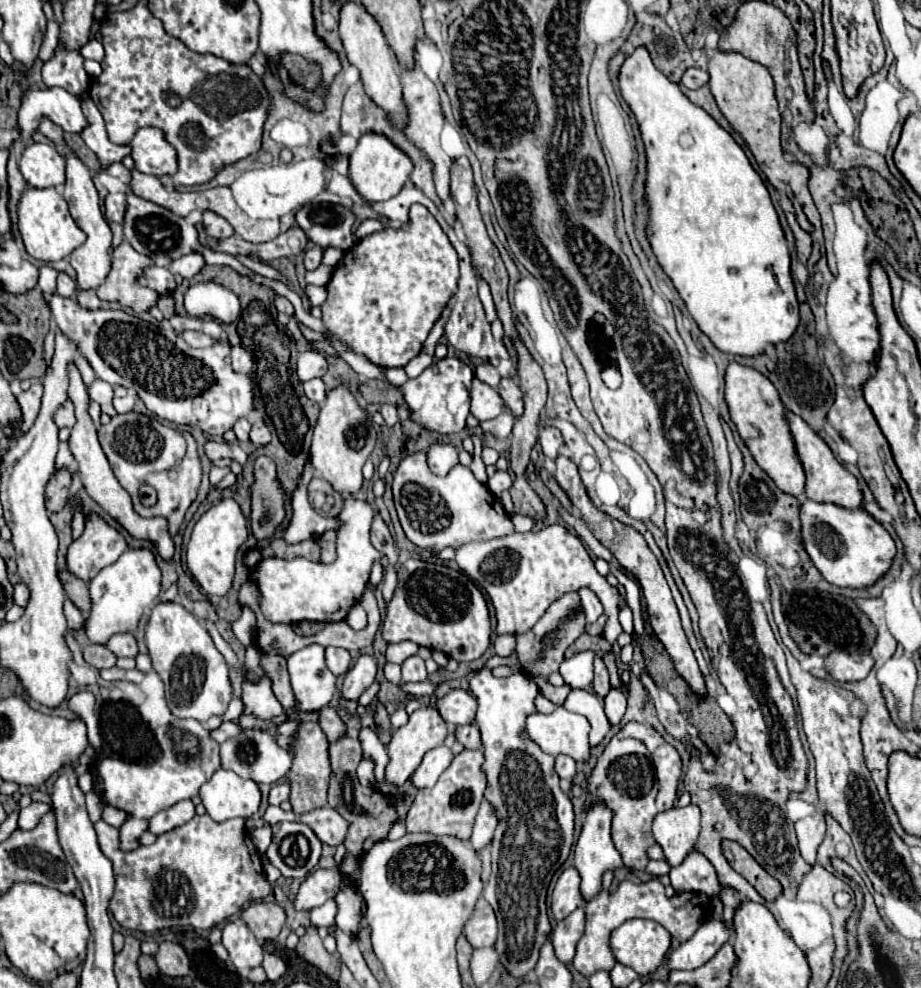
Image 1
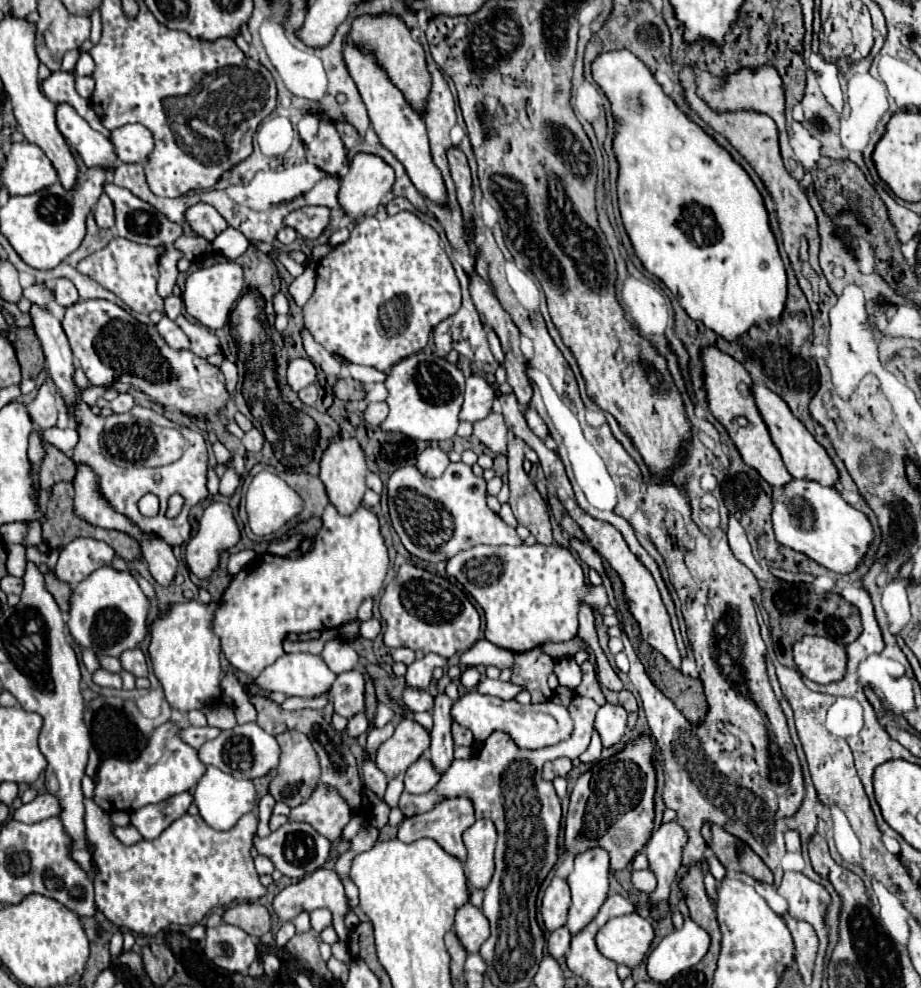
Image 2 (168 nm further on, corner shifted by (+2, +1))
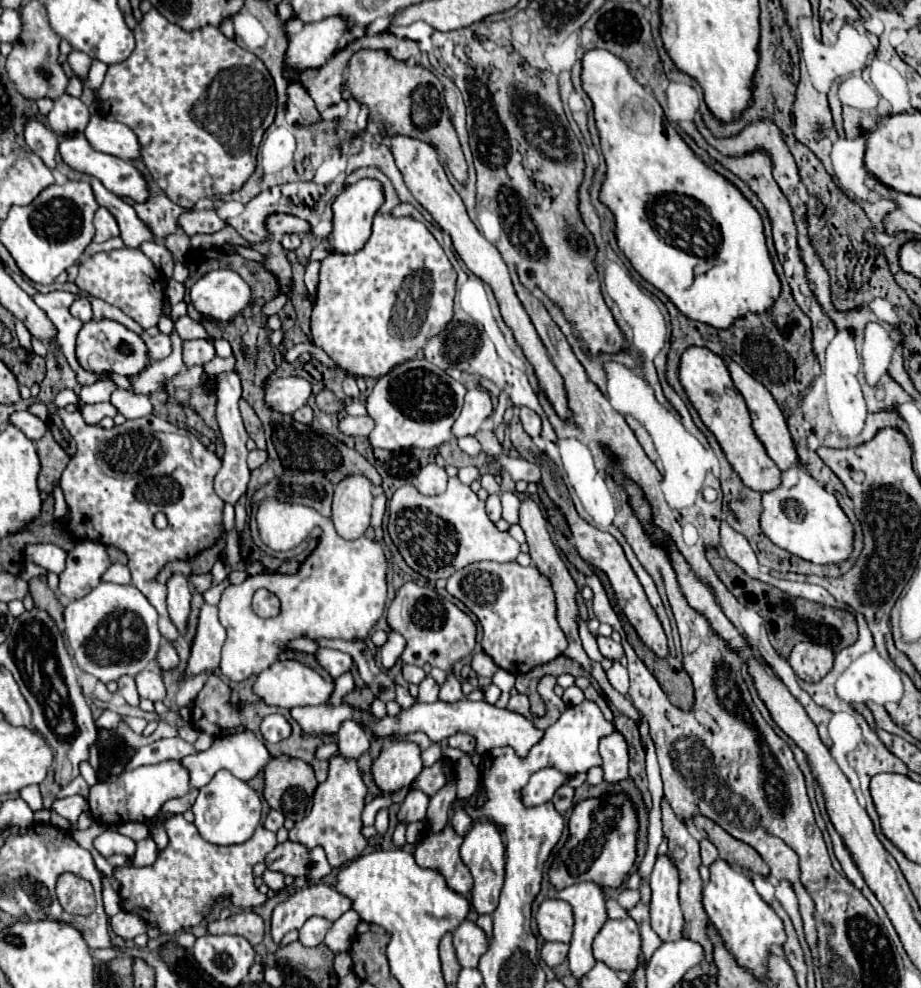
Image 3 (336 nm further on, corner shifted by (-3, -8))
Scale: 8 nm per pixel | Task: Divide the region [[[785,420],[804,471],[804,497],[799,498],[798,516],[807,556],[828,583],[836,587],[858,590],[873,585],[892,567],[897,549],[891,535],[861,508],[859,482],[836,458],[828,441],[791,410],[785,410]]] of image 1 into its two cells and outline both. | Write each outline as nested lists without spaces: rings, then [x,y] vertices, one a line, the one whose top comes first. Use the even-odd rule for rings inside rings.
[[[785,410],[785,420],[795,444],[796,457],[799,457],[804,471],[804,497],[812,501],[836,503],[836,505],[842,505],[848,509],[861,508],[863,495],[859,482],[836,458],[828,441],[822,439],[791,410]]]
[[[802,497],[798,516],[807,556],[828,583],[839,588],[863,589],[873,585],[892,567],[896,545],[884,526],[863,508],[848,509]]]

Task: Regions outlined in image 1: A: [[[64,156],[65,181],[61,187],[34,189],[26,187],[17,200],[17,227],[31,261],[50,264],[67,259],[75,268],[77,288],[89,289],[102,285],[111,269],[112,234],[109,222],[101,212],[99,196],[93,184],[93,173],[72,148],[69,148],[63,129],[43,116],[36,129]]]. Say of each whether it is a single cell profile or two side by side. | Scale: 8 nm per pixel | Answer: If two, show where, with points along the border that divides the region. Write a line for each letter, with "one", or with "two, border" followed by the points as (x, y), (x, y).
A: two, border (61, 187), (60, 189), (68, 211), (85, 235), (84, 241), (68, 255), (71, 262)

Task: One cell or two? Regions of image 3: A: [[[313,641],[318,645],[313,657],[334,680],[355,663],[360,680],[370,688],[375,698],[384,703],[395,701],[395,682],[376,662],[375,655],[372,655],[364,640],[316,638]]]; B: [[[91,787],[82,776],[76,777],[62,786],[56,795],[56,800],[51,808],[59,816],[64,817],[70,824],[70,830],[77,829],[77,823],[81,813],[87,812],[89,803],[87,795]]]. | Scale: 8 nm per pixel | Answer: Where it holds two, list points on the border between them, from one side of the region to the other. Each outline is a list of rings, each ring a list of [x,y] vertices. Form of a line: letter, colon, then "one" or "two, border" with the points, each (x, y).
A: two, border (318, 648), (329, 647), (341, 650), (353, 662)
B: two, border (86, 798), (78, 794), (71, 794), (56, 800)

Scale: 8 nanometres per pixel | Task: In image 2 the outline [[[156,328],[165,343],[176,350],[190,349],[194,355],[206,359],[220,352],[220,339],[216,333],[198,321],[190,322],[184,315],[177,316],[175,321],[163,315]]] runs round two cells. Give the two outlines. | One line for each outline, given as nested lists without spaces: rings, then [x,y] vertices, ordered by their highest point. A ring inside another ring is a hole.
[[[163,315],[160,322],[156,325],[158,335],[165,339],[165,343],[176,350],[190,349],[190,338],[181,331],[174,320],[170,320],[167,315]]]
[[[184,315],[177,316],[174,321],[185,332],[186,336],[190,338],[190,351],[194,355],[208,358],[216,352],[220,352],[219,338],[216,333],[206,326],[201,325],[198,321],[189,321]]]

